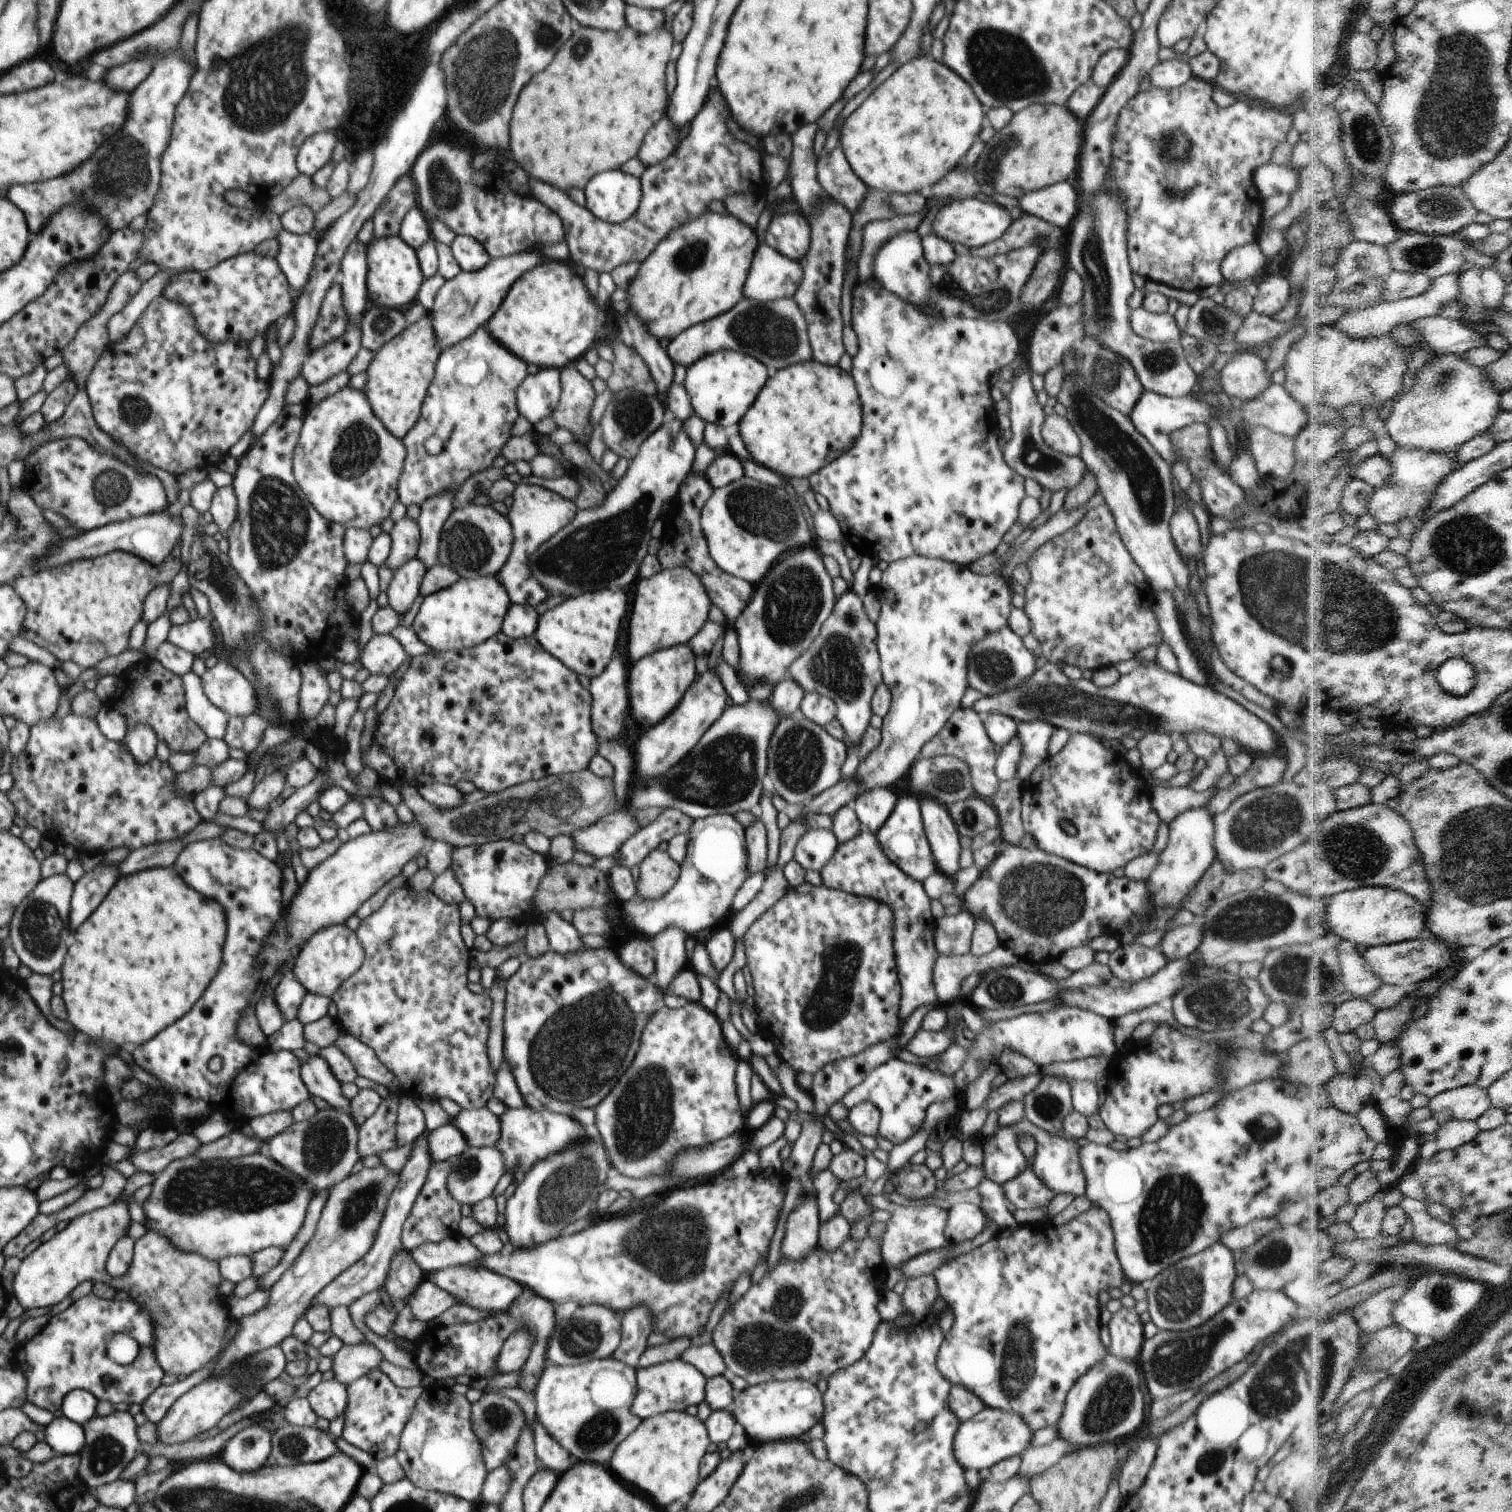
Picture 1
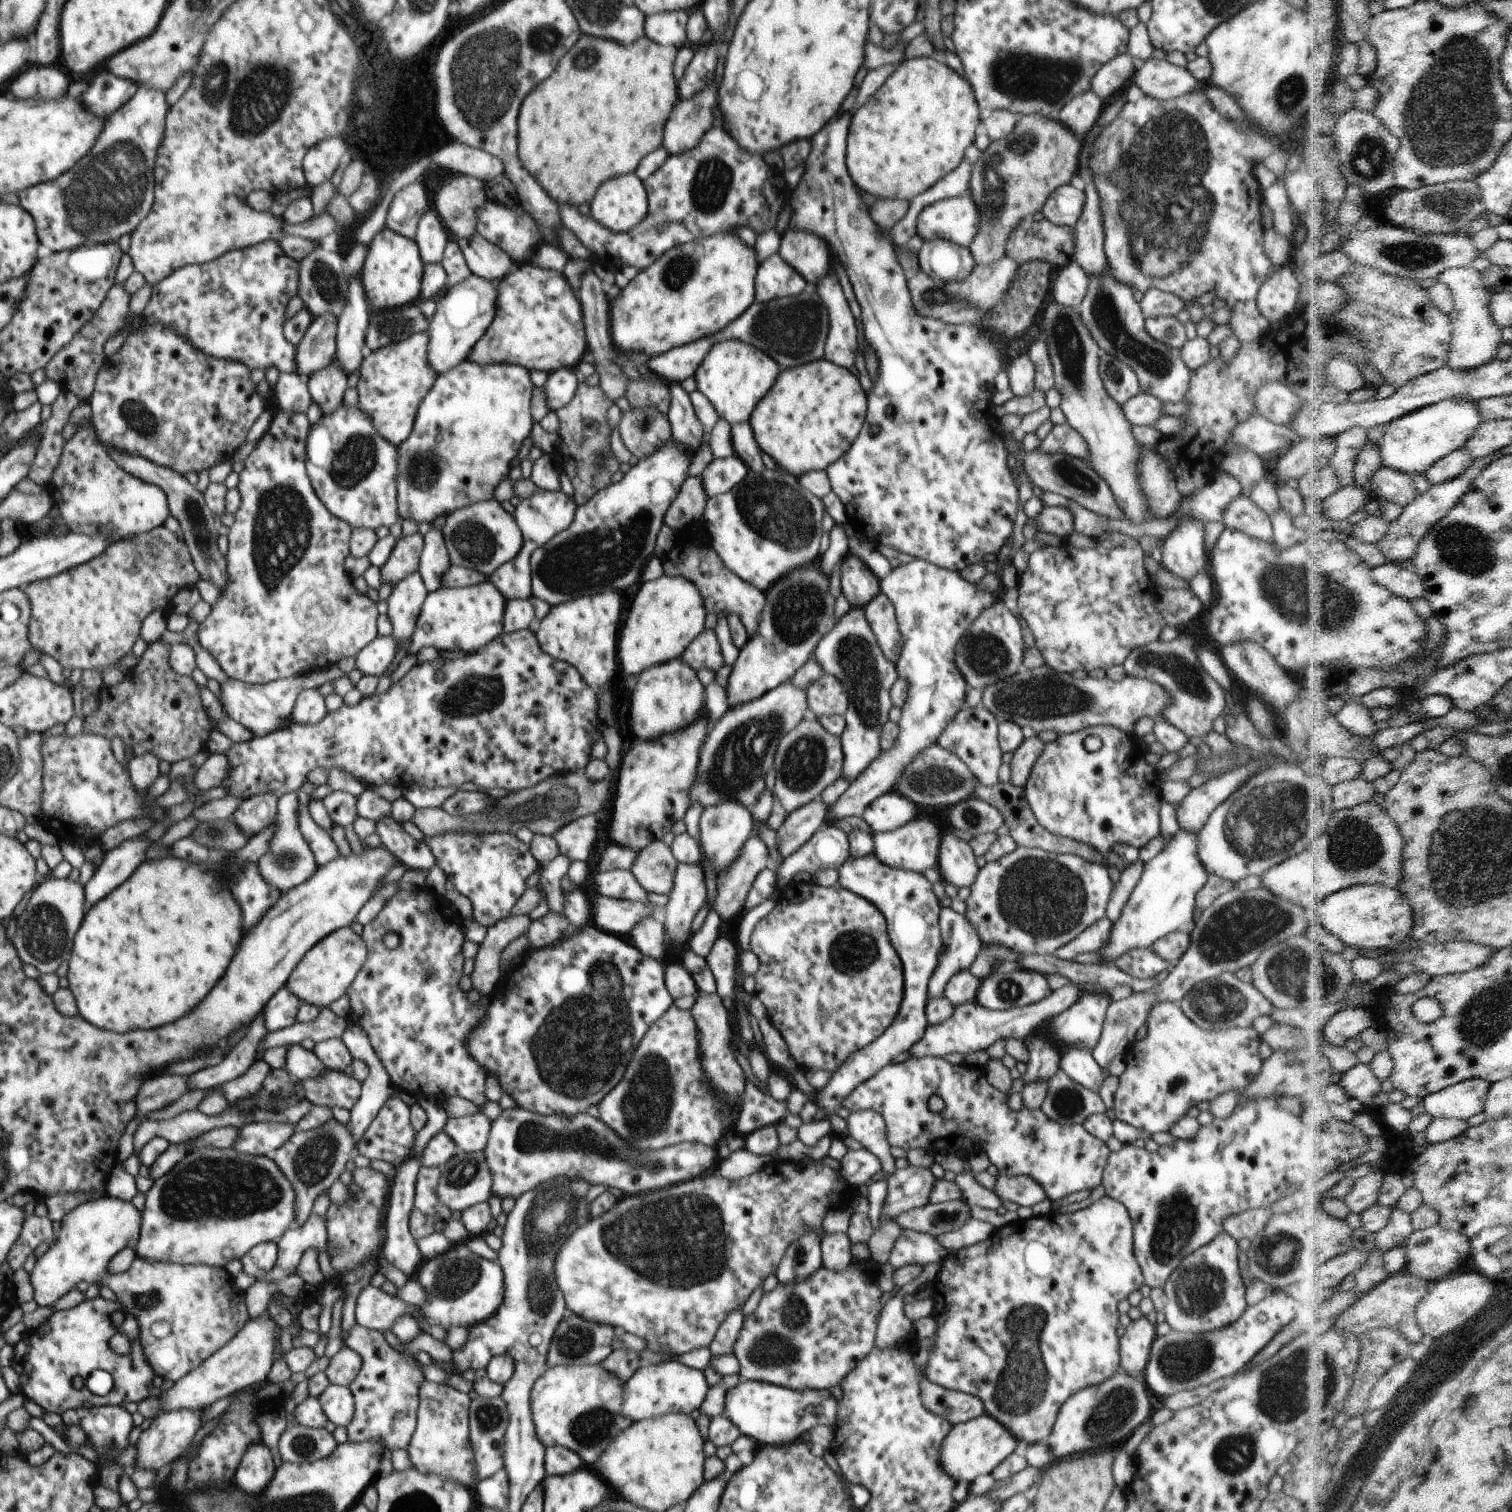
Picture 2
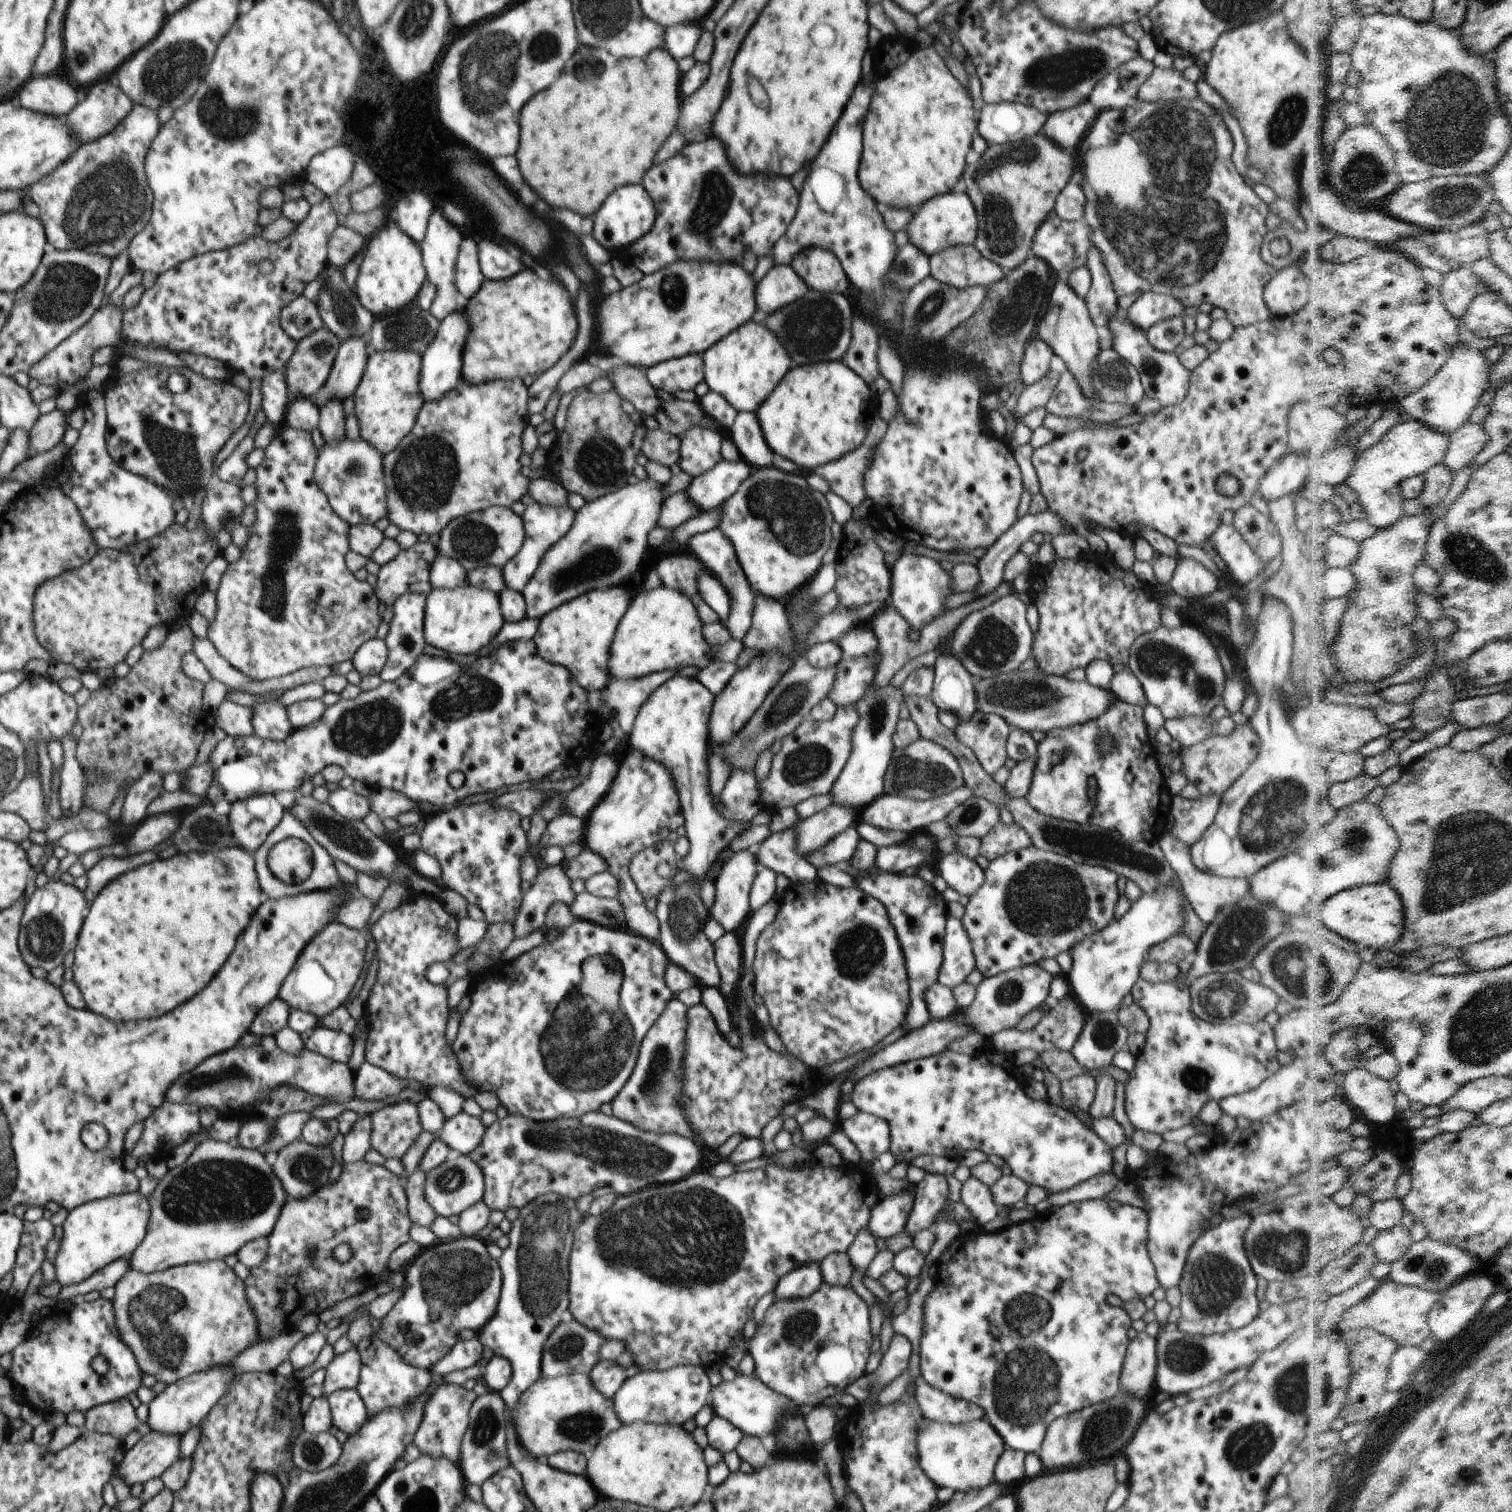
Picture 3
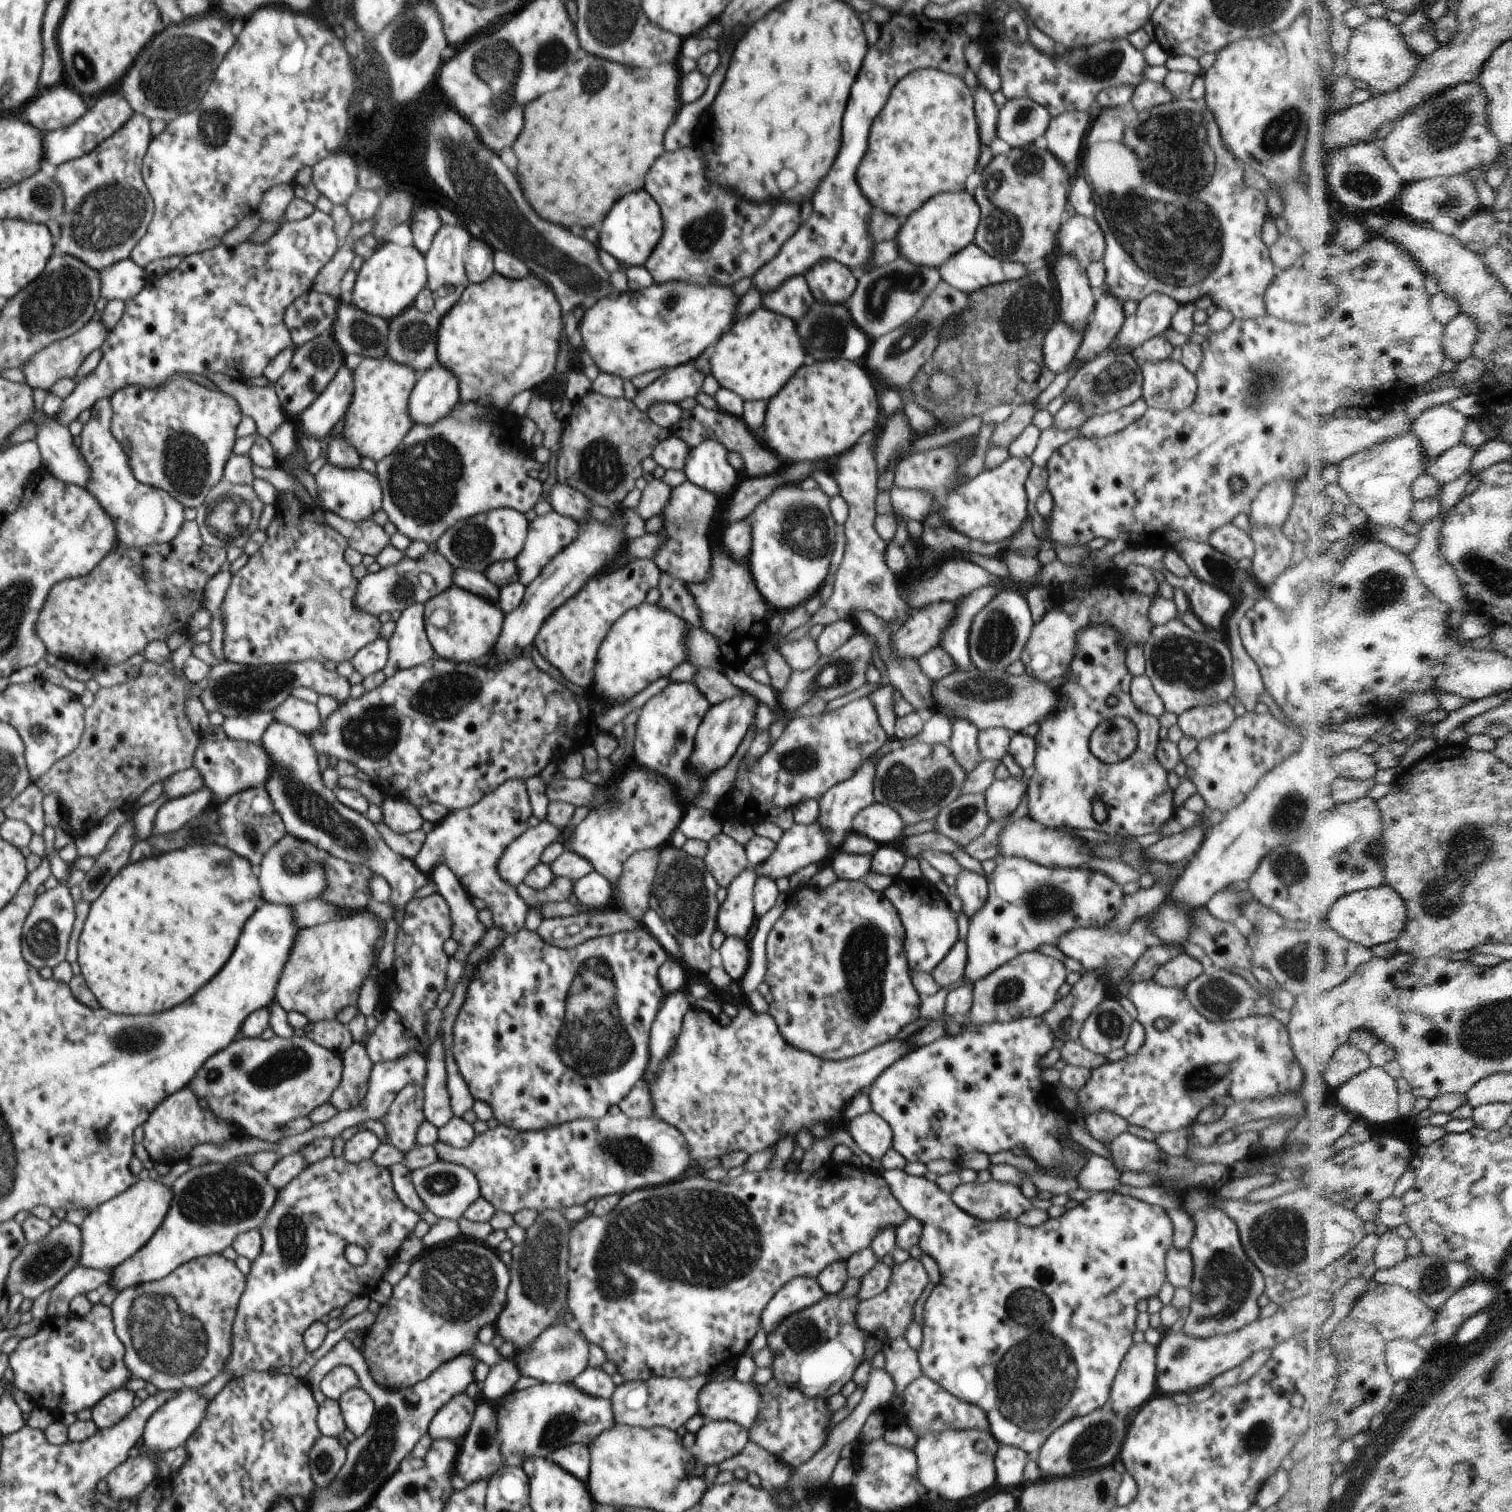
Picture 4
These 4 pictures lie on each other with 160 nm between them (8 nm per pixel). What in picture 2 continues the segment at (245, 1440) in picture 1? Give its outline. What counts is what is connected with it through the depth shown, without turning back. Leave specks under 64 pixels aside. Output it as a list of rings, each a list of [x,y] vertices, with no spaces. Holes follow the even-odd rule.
[[[262,1442],[250,1445],[234,1473],[234,1486],[247,1495],[259,1495],[261,1491],[266,1490],[275,1470],[271,1450]]]

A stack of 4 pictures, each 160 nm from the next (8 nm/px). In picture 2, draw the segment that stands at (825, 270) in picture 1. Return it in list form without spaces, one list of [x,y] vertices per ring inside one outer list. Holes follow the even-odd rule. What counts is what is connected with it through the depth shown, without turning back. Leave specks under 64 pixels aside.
[[[832,270],[829,272],[830,276],[825,276],[815,285],[821,301],[827,306],[830,319],[829,335],[825,346],[825,358],[834,364],[855,371],[856,367],[854,362],[856,362],[856,353],[858,349],[856,318],[852,315],[852,310],[848,305],[848,301],[846,301],[846,296],[844,295],[844,292],[842,292],[840,284],[838,284],[836,278],[832,276]]]

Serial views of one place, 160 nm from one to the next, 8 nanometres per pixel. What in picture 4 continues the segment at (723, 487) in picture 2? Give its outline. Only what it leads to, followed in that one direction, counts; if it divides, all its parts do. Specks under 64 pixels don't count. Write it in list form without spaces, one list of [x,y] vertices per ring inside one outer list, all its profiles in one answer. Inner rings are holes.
[[[688,480],[680,486],[671,488],[669,501],[660,514],[663,525],[659,535],[664,540],[652,558],[662,573],[685,583],[707,581],[711,569],[712,549],[708,541],[708,530],[719,508],[720,500],[717,497]]]

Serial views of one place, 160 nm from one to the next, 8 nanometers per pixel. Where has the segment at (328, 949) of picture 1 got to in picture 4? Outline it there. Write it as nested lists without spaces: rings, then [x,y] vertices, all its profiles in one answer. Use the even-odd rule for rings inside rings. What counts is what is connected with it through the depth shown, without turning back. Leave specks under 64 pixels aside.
[[[366,909],[364,913],[358,913],[346,919],[334,919],[300,929],[279,976],[274,1002],[280,1004],[287,1013],[296,1011],[303,1014],[309,1022],[336,1019],[341,1010],[347,1006],[356,1005],[360,988],[368,978],[370,969],[377,963],[385,934],[384,923],[374,912]]]

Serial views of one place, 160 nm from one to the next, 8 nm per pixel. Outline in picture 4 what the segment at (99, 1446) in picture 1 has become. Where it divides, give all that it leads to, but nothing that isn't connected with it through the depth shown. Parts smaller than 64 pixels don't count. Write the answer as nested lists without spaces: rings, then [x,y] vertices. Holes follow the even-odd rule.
[[[124,1386],[113,1390],[100,1402],[97,1402],[91,1408],[91,1419],[96,1423],[97,1428],[110,1428],[124,1417],[127,1417],[134,1408],[134,1398],[136,1398],[136,1395]]]

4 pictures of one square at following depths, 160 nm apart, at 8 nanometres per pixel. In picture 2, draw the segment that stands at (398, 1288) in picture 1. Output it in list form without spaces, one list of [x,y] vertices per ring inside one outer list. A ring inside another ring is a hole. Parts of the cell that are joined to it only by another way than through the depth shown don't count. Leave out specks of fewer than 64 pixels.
[[[408,1155],[397,1163],[395,1179],[391,1184],[389,1194],[389,1207],[387,1208],[387,1239],[384,1243],[381,1256],[399,1268],[408,1278],[413,1278],[421,1262],[424,1260],[423,1254],[418,1248],[415,1238],[409,1231],[409,1216],[413,1209],[415,1199],[415,1182],[419,1173],[421,1162],[416,1155]]]

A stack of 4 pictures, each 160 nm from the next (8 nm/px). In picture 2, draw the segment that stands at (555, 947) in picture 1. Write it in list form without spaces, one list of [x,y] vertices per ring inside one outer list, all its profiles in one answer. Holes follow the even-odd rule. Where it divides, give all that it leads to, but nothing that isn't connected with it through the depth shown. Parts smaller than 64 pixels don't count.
[[[559,854],[551,861],[539,864],[537,868],[540,873],[540,886],[547,897],[550,911],[563,913],[565,900],[560,882],[566,876],[571,863],[572,861],[569,858]]]

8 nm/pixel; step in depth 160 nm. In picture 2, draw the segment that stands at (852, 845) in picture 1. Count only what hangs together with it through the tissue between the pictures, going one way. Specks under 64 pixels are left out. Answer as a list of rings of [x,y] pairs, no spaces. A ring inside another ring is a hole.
[[[874,852],[862,858],[848,857],[837,871],[841,887],[869,900],[887,920],[890,942],[902,961],[905,985],[903,1001],[892,1024],[868,1046],[851,1054],[834,1071],[828,1084],[813,1096],[820,1108],[820,1118],[830,1118],[836,1114],[836,1110],[842,1106],[843,1098],[851,1090],[891,1063],[898,1054],[910,1051],[911,1046],[924,1036],[930,1025],[927,1019],[929,982],[939,965],[943,949],[939,928],[940,901],[932,891],[932,883],[922,873],[893,869],[880,862]]]

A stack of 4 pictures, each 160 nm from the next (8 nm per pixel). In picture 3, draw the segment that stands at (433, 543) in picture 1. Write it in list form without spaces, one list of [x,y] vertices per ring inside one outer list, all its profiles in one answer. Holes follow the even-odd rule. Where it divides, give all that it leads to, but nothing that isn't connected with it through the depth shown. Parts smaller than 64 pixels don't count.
[[[437,552],[437,557],[429,570],[429,581],[434,589],[455,589],[469,584],[467,570],[453,558]]]

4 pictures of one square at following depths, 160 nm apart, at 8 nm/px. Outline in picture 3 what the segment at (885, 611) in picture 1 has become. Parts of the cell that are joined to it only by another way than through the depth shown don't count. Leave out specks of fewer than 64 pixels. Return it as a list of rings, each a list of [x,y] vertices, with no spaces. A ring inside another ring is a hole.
[[[900,554],[891,566],[892,584],[889,603],[912,628],[929,628],[934,618],[942,615],[946,597],[951,593],[951,578],[935,559],[920,554]],[[925,626],[925,627],[924,627]],[[832,803],[830,807],[797,822],[796,842],[798,854],[808,857],[815,850],[828,844],[844,829],[852,826],[857,810]]]

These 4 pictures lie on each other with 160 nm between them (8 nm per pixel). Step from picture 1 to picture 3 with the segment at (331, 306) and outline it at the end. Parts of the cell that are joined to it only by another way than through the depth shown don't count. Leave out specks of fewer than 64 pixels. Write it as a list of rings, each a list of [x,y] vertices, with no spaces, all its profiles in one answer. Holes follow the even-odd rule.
[[[323,328],[310,333],[297,342],[297,348],[284,368],[290,400],[292,398],[313,398],[316,392],[324,386],[332,370],[340,345],[340,339],[332,331]]]

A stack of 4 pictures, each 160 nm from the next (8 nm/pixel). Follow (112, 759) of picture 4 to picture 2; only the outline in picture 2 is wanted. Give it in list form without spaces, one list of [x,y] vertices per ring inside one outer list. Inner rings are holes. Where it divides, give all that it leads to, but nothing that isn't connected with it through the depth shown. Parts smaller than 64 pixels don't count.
[[[164,641],[150,643],[135,667],[125,675],[124,680],[109,687],[110,696],[108,696],[108,688],[96,696],[97,709],[90,716],[84,717],[83,732],[100,735],[110,742],[114,737],[121,738],[125,746],[133,751],[134,757],[152,753],[160,761],[166,760],[171,765],[202,751],[214,726],[202,704],[197,682],[192,676],[178,674],[171,667],[169,663],[171,646]]]

